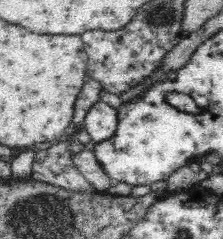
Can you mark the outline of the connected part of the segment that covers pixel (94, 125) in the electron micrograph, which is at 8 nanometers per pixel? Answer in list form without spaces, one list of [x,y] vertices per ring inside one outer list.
[[[102,101],[96,102],[94,106],[89,108],[83,123],[85,131],[94,142],[98,143],[110,139],[117,130],[116,109]]]

